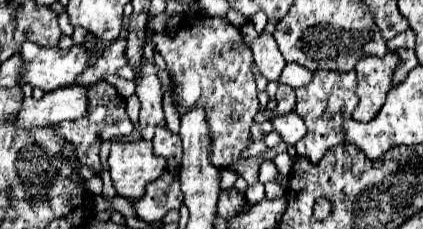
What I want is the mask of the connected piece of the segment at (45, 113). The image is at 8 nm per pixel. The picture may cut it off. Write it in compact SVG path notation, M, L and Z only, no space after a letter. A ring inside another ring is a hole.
M84 86L56 88L44 98L24 98L22 108L16 116L16 126L24 130L54 126L64 120L78 120L88 114L88 100Z

